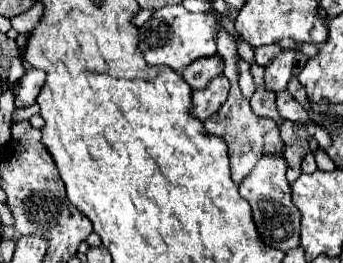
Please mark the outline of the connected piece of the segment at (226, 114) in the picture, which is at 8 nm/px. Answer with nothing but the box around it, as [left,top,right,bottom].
[203,26,283,184]

